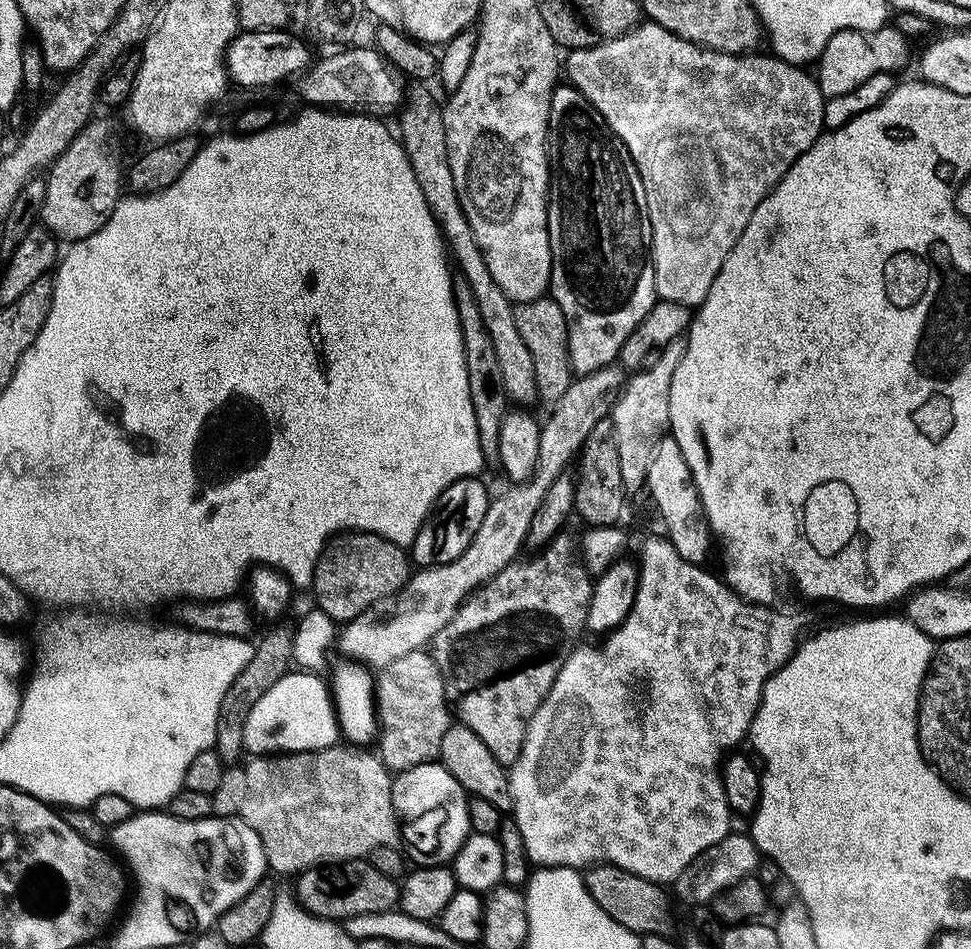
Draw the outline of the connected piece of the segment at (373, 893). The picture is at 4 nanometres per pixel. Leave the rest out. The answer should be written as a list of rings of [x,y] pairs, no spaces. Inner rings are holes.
[[[364,858],[336,862],[331,866],[313,866],[301,871],[295,880],[296,903],[311,916],[320,916],[323,920],[333,922],[345,922],[356,915],[391,912],[400,899],[399,883],[386,878],[386,874],[378,874],[372,863]]]

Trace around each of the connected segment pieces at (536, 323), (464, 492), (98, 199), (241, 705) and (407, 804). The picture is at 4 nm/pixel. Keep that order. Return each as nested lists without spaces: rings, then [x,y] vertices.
[[[545,294],[537,300],[516,304],[515,309],[514,322],[518,322],[518,334],[522,334],[522,342],[526,342],[530,358],[534,358],[536,395],[541,401],[558,401],[562,394],[566,394],[574,379],[572,363],[568,357],[568,327],[562,314],[562,306],[558,306],[558,302],[551,295]]]
[[[467,476],[446,486],[411,542],[411,563],[420,568],[433,568],[436,564],[454,562],[454,558],[458,558],[466,546],[470,546],[474,534],[478,534],[478,526],[482,526],[482,518],[486,518],[489,499],[490,491],[476,476]]]
[[[93,118],[76,135],[74,142],[70,142],[70,146],[66,146],[66,150],[47,169],[46,202],[42,213],[42,224],[43,227],[51,230],[53,236],[61,241],[68,240],[67,242],[85,240],[87,236],[94,234],[108,221],[110,214],[122,199],[122,193],[120,193],[120,184],[122,188],[122,168],[120,172],[119,148],[120,140],[116,137],[116,132],[112,129],[111,122]]]
[[[285,622],[273,625],[255,645],[254,658],[243,667],[241,674],[231,684],[230,689],[223,695],[222,704],[219,707],[218,722],[215,726],[216,743],[214,750],[219,754],[219,758],[226,766],[237,765],[244,756],[244,739],[242,733],[245,729],[245,722],[254,703],[270,690],[271,686],[282,678],[292,666],[293,638],[295,629]]]
[[[439,762],[419,764],[399,773],[392,781],[393,809],[399,821],[400,835],[416,866],[447,865],[470,835],[469,797],[464,787]]]

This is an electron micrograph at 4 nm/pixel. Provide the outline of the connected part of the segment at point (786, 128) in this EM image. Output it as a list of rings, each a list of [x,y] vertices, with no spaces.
[[[649,20],[638,24],[616,40],[608,40],[605,44],[593,48],[574,48],[567,53],[566,76],[568,72],[567,79],[572,87],[577,88],[599,110],[605,125],[626,145],[632,161],[638,166],[638,174],[646,190],[648,217],[652,223],[650,255],[656,275],[656,295],[661,300],[689,306],[699,306],[705,300],[714,278],[721,272],[723,262],[737,244],[758,202],[776,187],[777,182],[788,172],[790,165],[822,134],[825,97],[819,90],[816,76],[812,74],[807,76],[804,73],[807,71],[803,67],[788,64],[775,54],[760,55],[731,56],[725,52],[712,52],[709,48],[701,48],[689,40],[678,38],[670,30]]]

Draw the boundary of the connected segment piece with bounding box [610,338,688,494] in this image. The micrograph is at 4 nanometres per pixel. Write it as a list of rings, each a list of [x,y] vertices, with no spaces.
[[[687,339],[671,340],[662,350],[658,362],[648,368],[633,371],[627,377],[624,390],[612,407],[610,419],[614,426],[614,442],[618,446],[618,462],[622,469],[622,482],[629,493],[643,489],[647,482],[647,470],[650,468],[656,444],[669,431],[670,425],[670,382],[684,357],[688,345]]]

